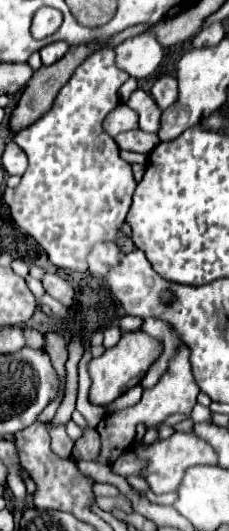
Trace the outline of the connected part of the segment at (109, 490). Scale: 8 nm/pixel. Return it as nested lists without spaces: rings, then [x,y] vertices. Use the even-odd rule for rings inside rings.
[[[96,484],[94,486],[94,494],[96,496],[112,496],[112,498],[118,498],[118,496],[124,496],[116,486],[112,484]]]

